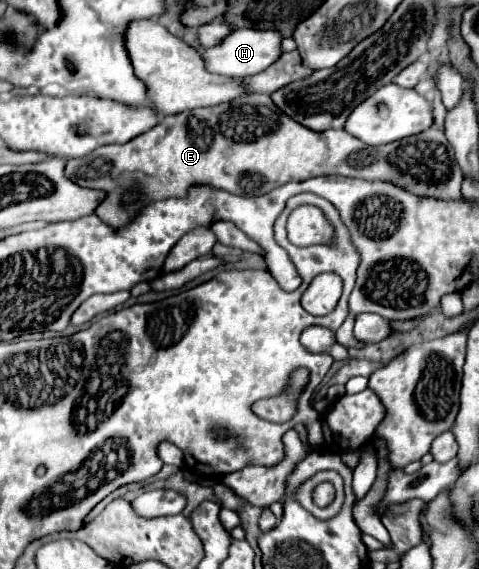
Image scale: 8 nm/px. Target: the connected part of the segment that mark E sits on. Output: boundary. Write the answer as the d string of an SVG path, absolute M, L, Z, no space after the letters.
M253 94L211 108L195 108L175 116L165 116L159 126L139 134L127 144L101 146L87 156L69 158L65 164L65 176L77 186L103 192L119 192L123 184L131 184L131 178L141 186L151 180L167 192L167 198L187 196L191 186L211 186L229 194L255 198L269 194L283 184L303 182L325 174L391 180L407 190L415 190L415 194L435 198L461 196L457 190L461 182L445 180L441 160L427 158L427 162L423 160L423 166L419 162L405 162L405 156L401 156L405 144L407 142L371 146L369 156L369 146L345 130L313 132L283 114L273 104L271 96Z

